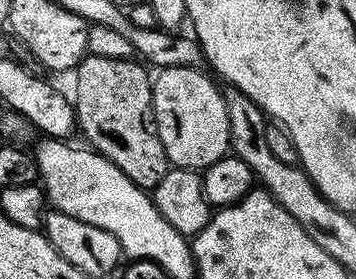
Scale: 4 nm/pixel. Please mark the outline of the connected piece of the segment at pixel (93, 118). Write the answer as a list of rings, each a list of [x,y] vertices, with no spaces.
[[[85,55],[78,63],[74,80],[72,103],[76,117],[76,128],[86,135],[85,143],[98,152],[108,162],[114,163],[138,186],[145,190],[153,190],[167,171],[172,167],[166,157],[164,142],[160,142],[158,128],[154,124],[154,85],[151,73],[145,63],[137,59],[120,59]]]

